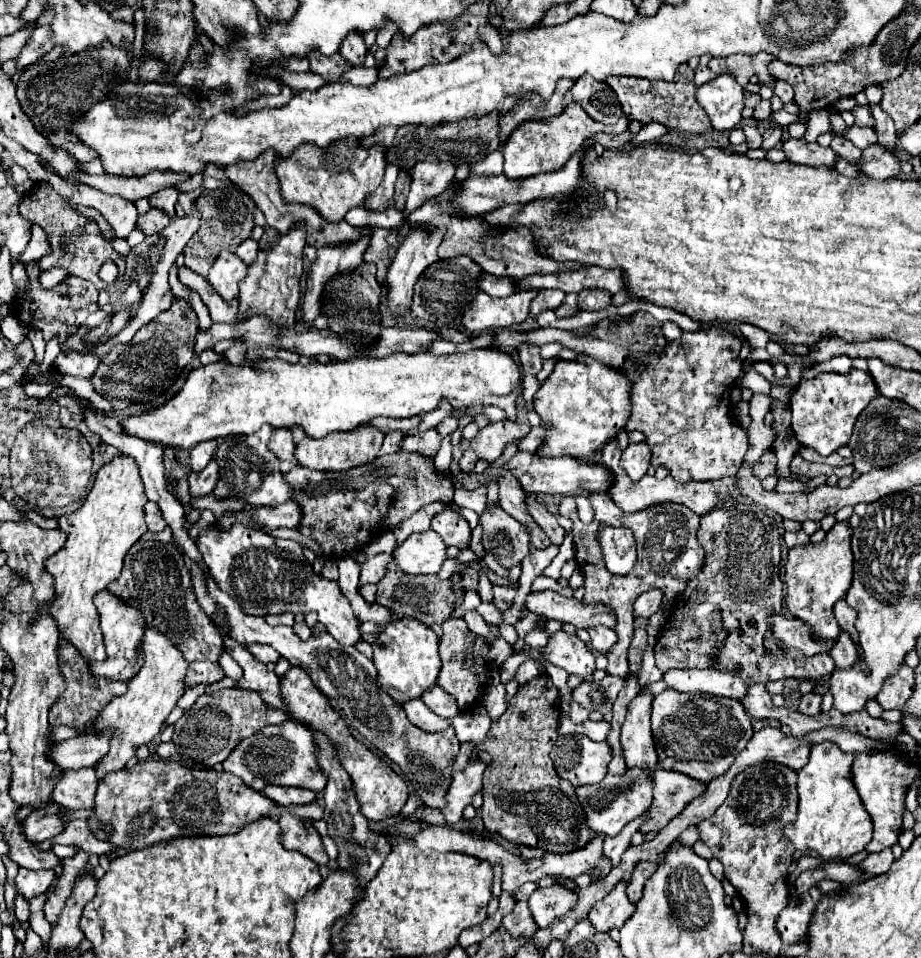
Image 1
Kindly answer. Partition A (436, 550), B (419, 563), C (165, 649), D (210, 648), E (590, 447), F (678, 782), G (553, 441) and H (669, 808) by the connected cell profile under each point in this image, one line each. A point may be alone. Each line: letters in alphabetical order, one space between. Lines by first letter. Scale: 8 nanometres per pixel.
A B
C
D
E G
F H

